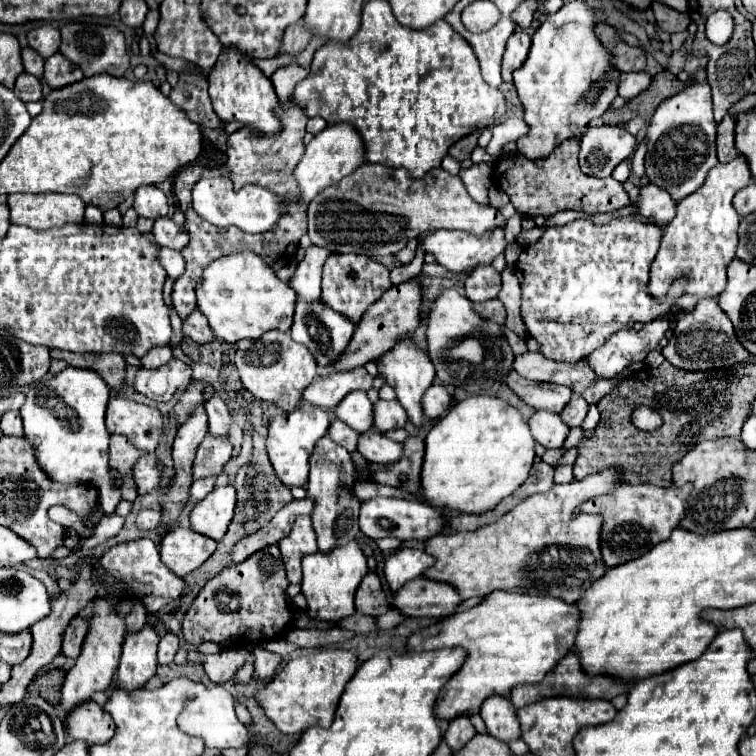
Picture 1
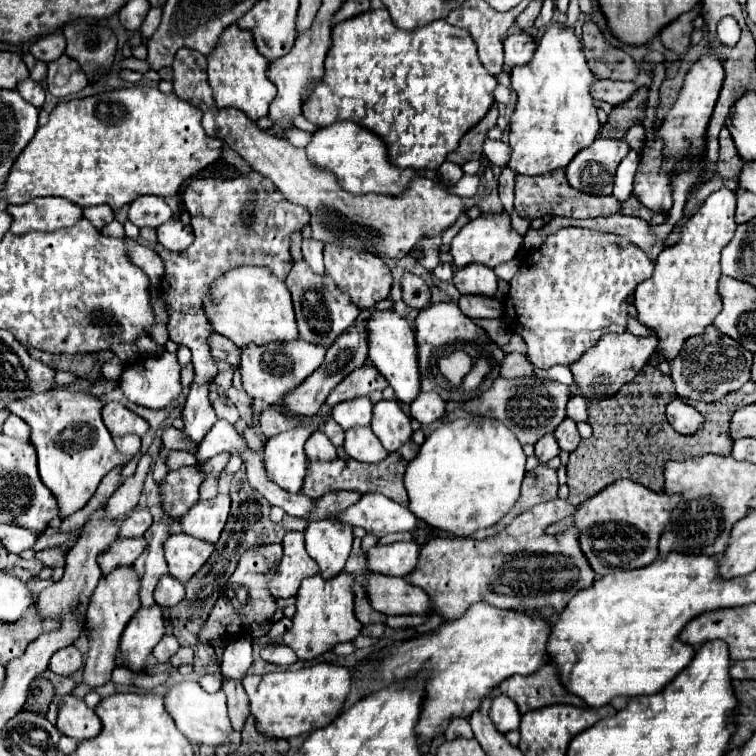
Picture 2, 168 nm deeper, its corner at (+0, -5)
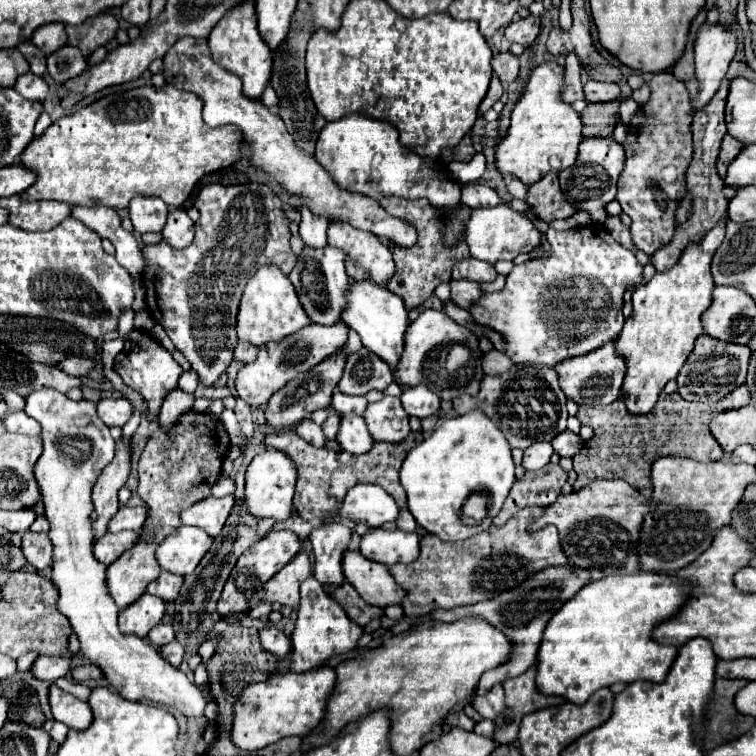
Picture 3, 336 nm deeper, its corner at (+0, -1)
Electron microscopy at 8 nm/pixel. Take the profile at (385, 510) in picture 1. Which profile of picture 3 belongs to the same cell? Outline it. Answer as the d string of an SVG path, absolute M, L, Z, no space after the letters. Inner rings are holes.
M356 484L348 490L344 502L340 504L340 516L352 522L364 522L378 528L386 522L398 518L398 504L394 498L376 484Z

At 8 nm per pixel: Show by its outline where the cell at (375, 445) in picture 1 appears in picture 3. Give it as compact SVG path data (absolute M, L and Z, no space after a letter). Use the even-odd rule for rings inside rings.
M346 414L342 416L340 430L336 436L336 442L352 454L364 454L374 446L374 440L366 428L366 422L358 414Z

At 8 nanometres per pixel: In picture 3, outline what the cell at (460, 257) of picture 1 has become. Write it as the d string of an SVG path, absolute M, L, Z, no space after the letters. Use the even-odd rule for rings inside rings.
M500 202L494 208L478 208L472 210L470 220L466 224L466 234L464 234L470 254L478 260L484 262L498 262L498 260L514 260L522 252L530 252L542 244L542 234L534 226L534 222L516 210L508 206L508 202Z

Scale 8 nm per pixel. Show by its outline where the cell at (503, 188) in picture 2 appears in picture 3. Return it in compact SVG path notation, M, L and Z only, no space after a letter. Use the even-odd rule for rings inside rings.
M506 176L506 178L504 178L504 184L508 186L508 192L512 194L512 198L520 198L520 200L526 200L526 192L528 192L528 186L526 186L526 184L522 184L518 178Z

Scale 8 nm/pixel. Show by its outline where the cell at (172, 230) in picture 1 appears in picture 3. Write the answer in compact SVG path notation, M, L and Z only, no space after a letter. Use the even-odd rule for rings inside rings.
M176 208L168 214L168 222L162 230L164 242L168 242L172 248L186 248L194 240L194 222L186 214L184 208Z

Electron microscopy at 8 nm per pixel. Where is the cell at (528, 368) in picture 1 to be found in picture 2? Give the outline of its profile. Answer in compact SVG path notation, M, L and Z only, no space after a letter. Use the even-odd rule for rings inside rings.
M512 352L512 354L506 354L502 368L500 368L500 376L504 376L504 378L534 376L534 366L528 360L528 356L524 356L520 352Z

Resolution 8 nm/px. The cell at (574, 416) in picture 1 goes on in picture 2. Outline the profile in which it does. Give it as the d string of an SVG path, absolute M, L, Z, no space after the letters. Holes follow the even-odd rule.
M564 418L564 420L560 422L560 426L556 428L554 436L556 436L556 440L558 440L560 448L562 448L562 450L566 450L566 452L576 450L576 446L580 444L580 434L578 434L576 422L574 422L572 418Z

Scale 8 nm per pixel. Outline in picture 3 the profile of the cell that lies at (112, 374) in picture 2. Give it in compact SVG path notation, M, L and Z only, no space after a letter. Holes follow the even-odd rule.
M70 356L70 358L62 360L62 362L58 362L58 364L56 364L56 368L64 370L64 372L66 372L66 374L70 374L70 376L88 376L88 374L90 374L90 370L94 368L94 360L90 360L90 358Z

